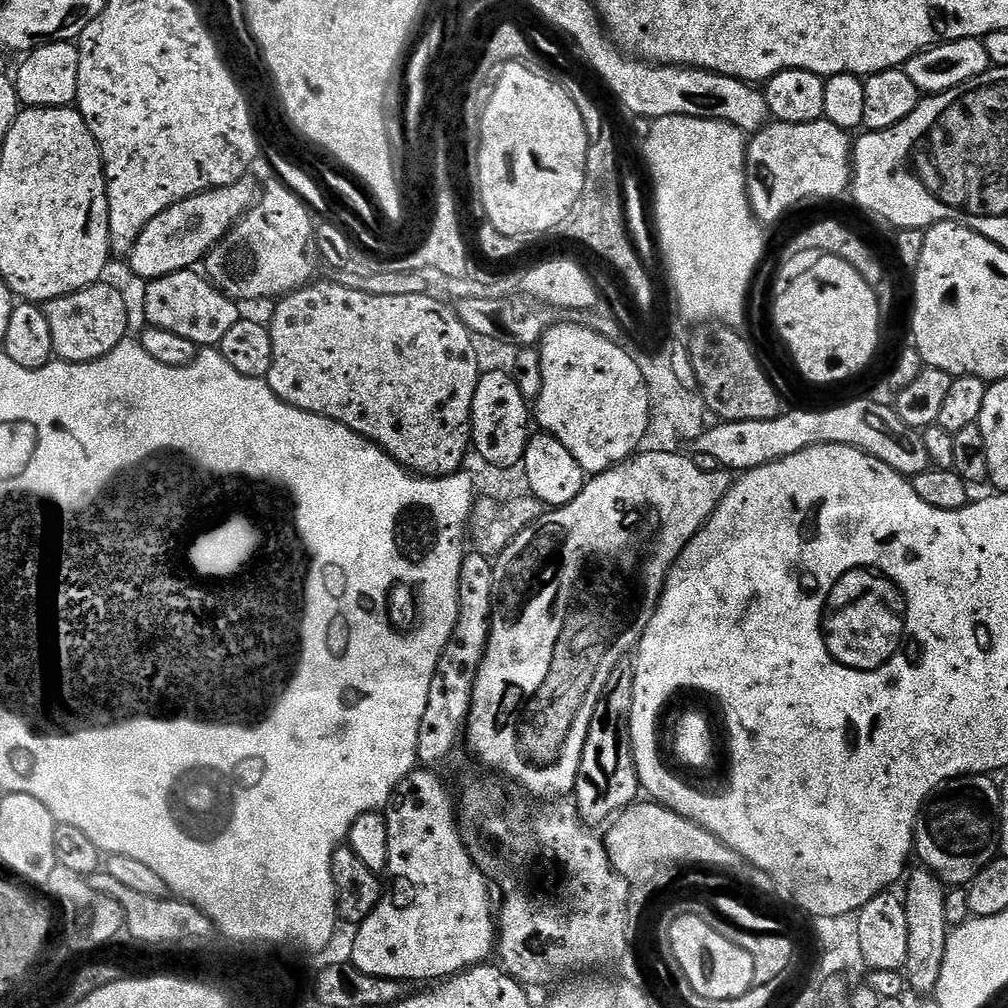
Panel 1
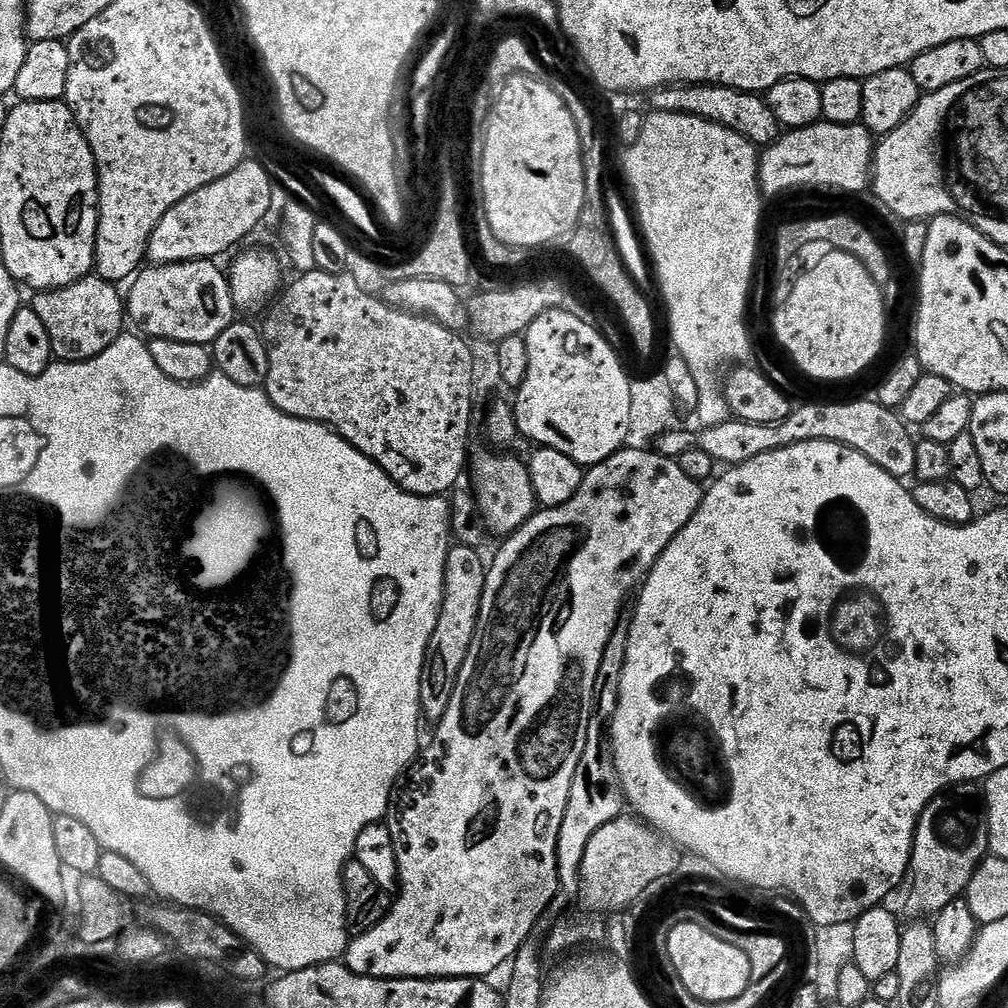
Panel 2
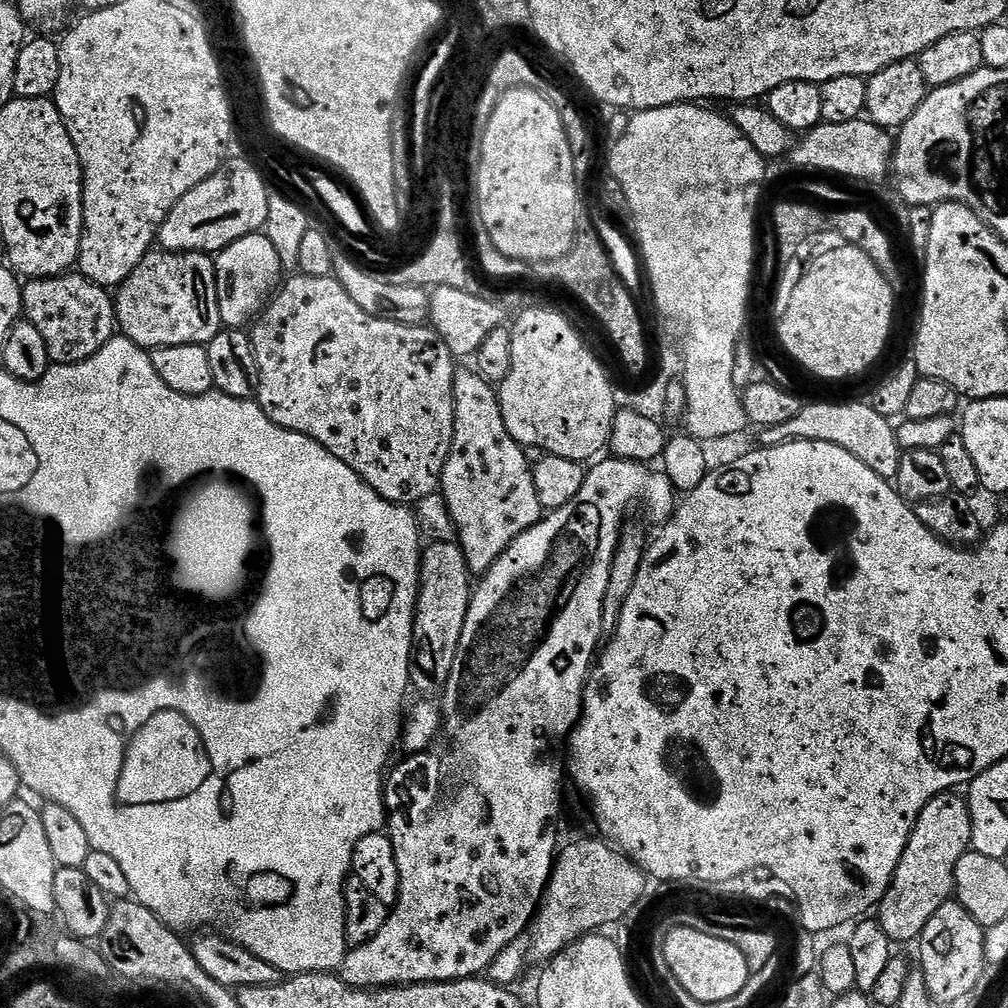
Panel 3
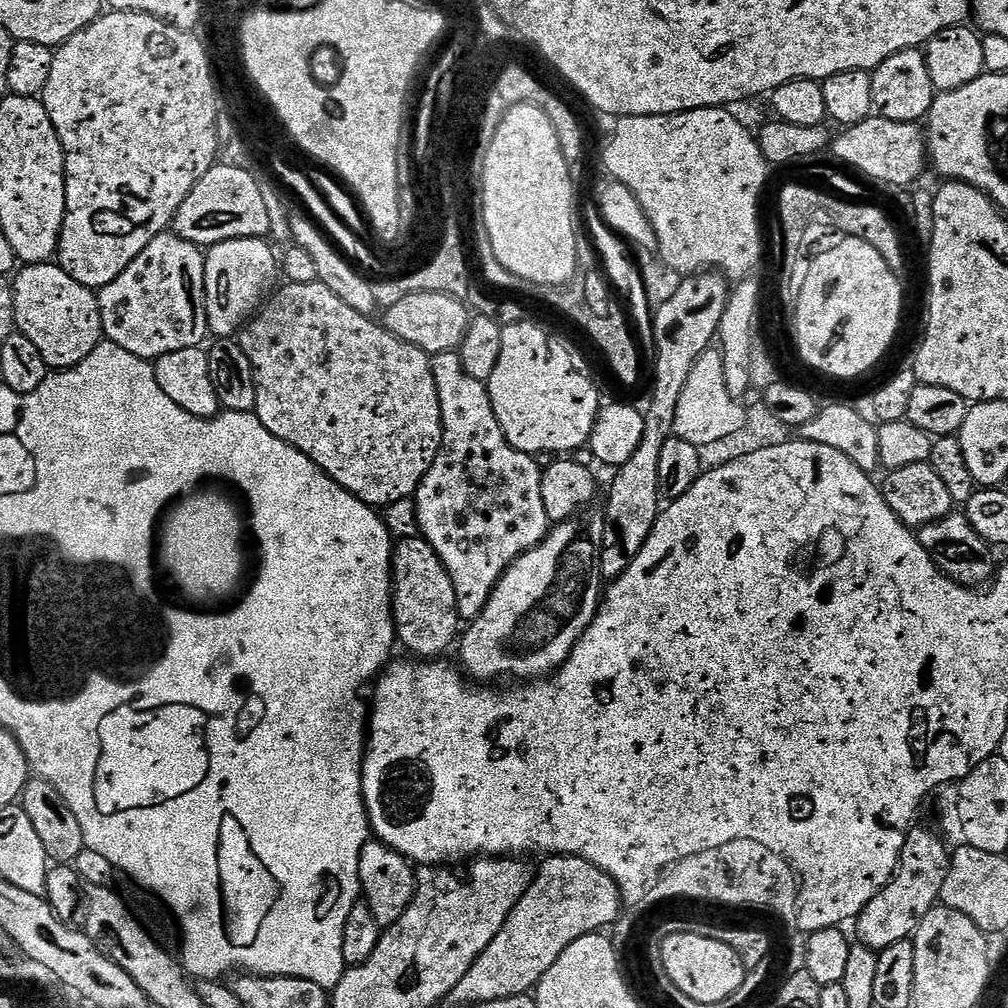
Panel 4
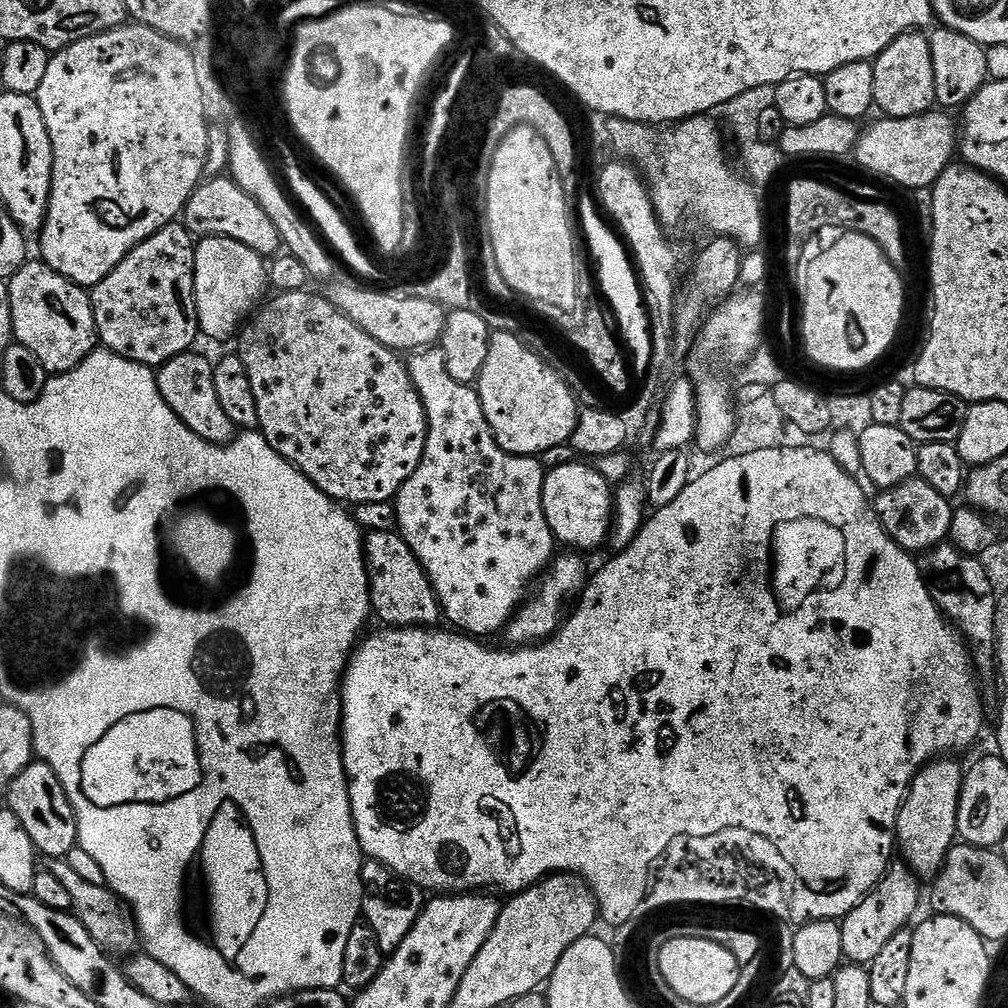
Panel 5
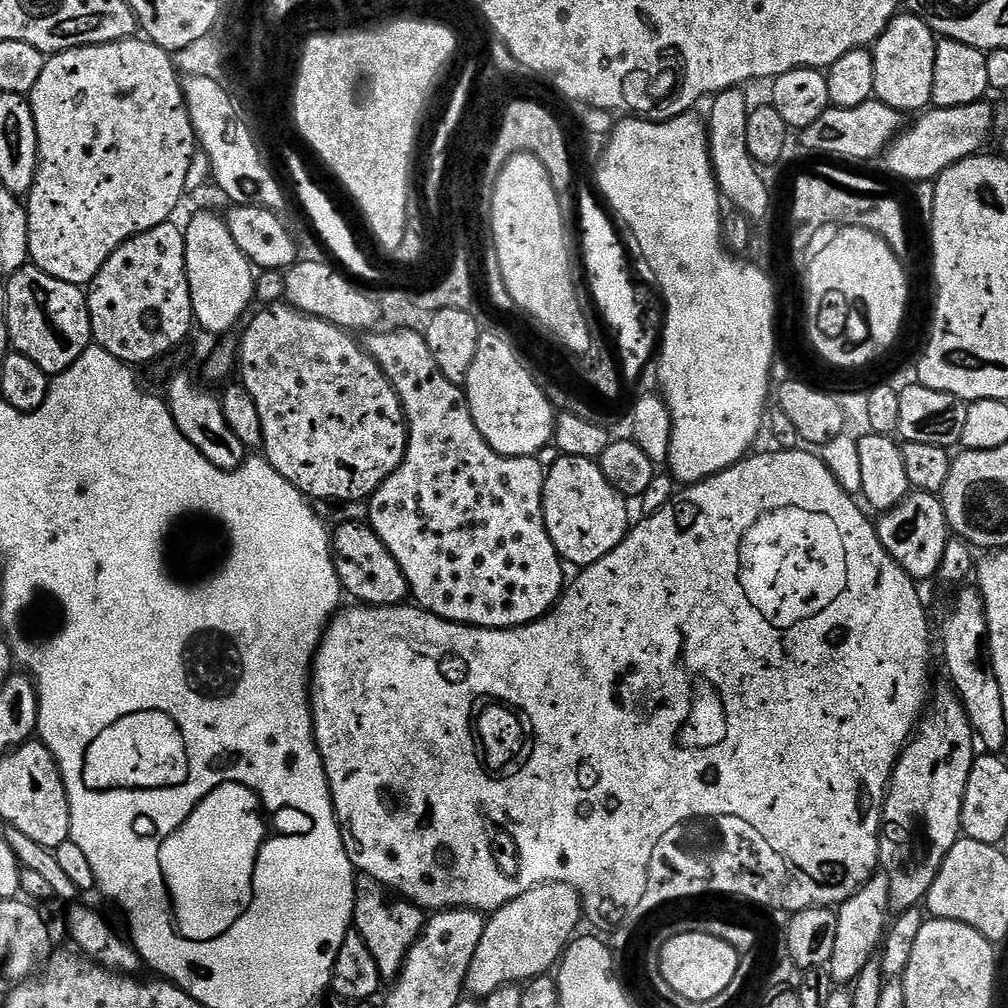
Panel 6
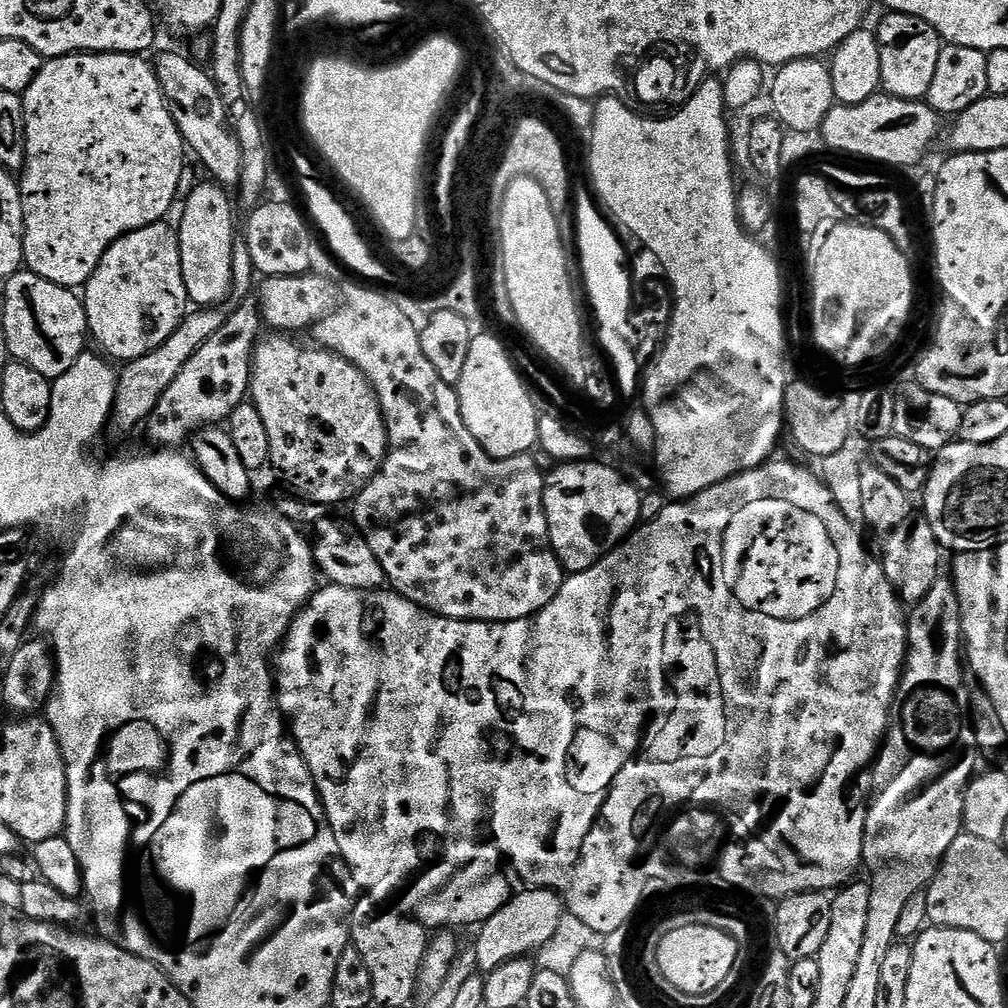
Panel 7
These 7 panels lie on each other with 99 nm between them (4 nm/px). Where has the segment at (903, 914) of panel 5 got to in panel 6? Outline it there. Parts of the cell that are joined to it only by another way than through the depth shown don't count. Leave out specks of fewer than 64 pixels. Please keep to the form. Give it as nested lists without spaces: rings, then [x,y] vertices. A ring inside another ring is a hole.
[[[877,874],[863,884],[844,904],[839,905],[838,935],[834,937],[834,954],[830,954],[826,965],[833,985],[851,986],[856,983],[858,974],[866,970],[866,966],[879,953],[884,943],[884,933],[890,923],[890,882],[887,876]]]

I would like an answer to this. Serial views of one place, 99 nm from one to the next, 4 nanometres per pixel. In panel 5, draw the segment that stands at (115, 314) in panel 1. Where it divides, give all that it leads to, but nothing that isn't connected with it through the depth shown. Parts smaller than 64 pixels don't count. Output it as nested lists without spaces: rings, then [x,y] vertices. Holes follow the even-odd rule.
[[[39,258],[29,259],[28,263],[22,266],[22,270],[18,270],[18,274],[14,274],[7,281],[7,285],[12,311],[12,335],[15,343],[26,346],[26,350],[31,350],[49,374],[74,370],[97,348],[98,337],[92,298],[80,285],[70,282]]]

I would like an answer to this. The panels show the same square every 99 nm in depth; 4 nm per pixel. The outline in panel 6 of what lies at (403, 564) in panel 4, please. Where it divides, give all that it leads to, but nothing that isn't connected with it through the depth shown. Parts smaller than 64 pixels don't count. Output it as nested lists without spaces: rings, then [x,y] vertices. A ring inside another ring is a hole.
[[[364,522],[337,524],[331,533],[332,555],[336,557],[336,569],[345,593],[356,599],[353,601],[373,608],[405,603],[410,596],[406,574],[402,574],[402,566],[394,562],[394,554],[386,550],[382,538],[378,538],[378,534],[374,534],[374,530]]]

